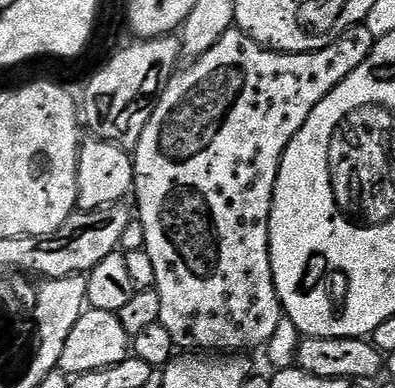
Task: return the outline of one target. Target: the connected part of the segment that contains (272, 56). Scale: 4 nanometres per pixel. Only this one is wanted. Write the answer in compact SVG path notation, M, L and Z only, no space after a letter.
M367 23L355 24L347 28L343 36L338 37L335 44L326 46L317 52L274 52L271 48L263 48L257 40L239 30L233 30L222 34L210 50L201 52L191 61L189 68L181 67L164 84L155 108L145 129L142 130L141 140L134 149L134 167L136 179L134 181L135 203L138 205L138 219L144 224L145 242L143 251L148 251L148 260L152 263L152 272L156 275L154 287L160 295L162 310L159 323L170 330L170 338L173 345L180 350L248 350L244 348L256 348L267 345L268 340L274 336L279 320L282 317L280 299L276 293L276 283L272 277L272 259L268 249L268 223L272 213L272 199L276 189L276 179L280 173L280 159L288 148L288 144L298 134L298 130L310 118L314 106L330 94L341 84L346 77L370 54L370 50L376 44L377 37L372 35Z

